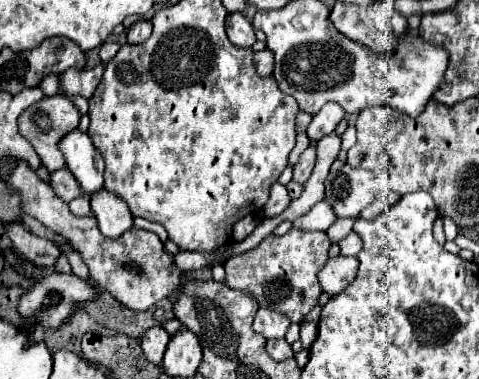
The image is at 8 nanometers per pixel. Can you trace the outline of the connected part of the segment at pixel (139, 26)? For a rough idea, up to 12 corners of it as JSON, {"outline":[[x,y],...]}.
{"outline":[[138,20],[126,30],[128,44],[140,44],[152,34],[150,20]]}

